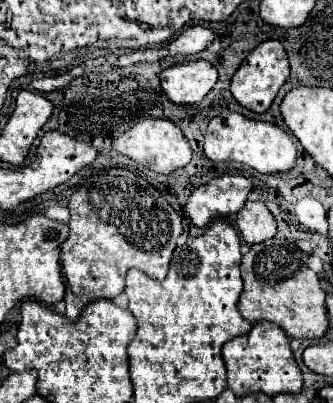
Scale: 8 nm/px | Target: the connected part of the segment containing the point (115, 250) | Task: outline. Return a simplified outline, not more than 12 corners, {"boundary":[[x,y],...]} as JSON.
{"boundary":[[88,177],[62,245],[66,317],[162,281],[182,217],[142,177]]}

